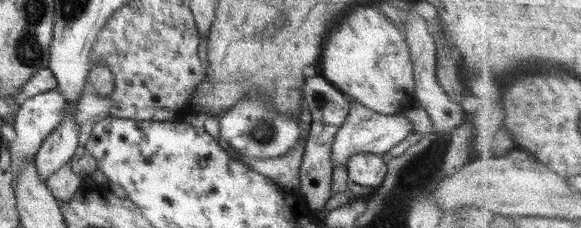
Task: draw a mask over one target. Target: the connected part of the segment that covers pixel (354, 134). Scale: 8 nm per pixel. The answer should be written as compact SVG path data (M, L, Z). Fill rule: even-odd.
M351 99L350 101L350 112L346 121L332 141L332 153L330 154L332 167L347 165L350 158L359 153L368 152L369 154L382 156L389 152L392 147L400 144L413 131L411 120L402 116L402 114L383 115L366 108L356 100Z

